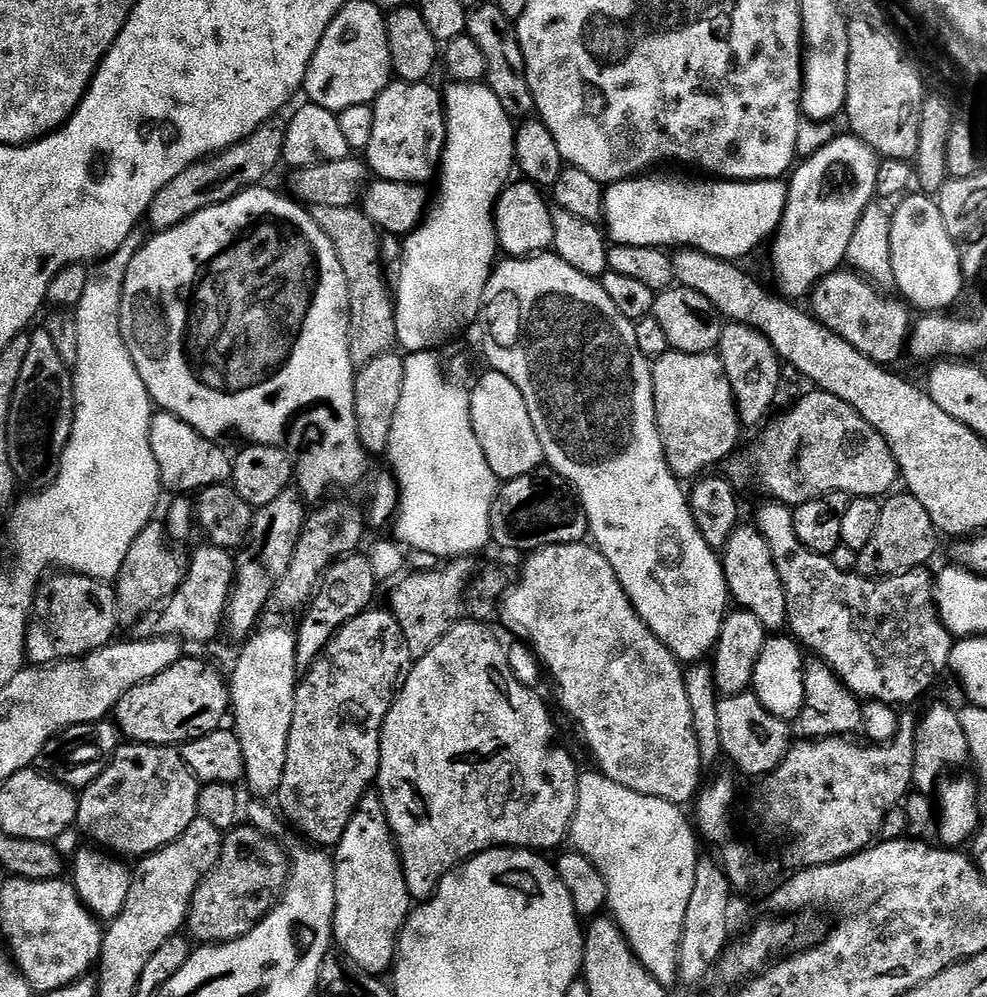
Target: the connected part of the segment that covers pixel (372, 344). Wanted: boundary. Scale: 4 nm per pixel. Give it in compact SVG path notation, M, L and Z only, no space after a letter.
M359 207L355 208L316 208L314 212L316 221L324 229L331 229L332 220L336 224L344 224L340 228L339 243L342 245L342 259L348 269L348 278L350 281L350 328L354 333L352 338L353 357L367 362L374 356L380 356L384 352L391 352L397 347L396 343L396 302L393 289L388 289L386 281L380 277L380 240L381 233L376 227L376 223L364 213Z

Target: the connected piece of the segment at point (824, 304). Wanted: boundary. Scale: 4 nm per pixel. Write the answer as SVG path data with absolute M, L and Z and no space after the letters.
M841 270L839 272L831 272L826 279L822 280L815 292L810 297L810 311L817 320L821 320L830 330L834 330L834 334L838 334L842 338L846 338L846 342L850 342L850 346L854 346L862 354L866 354L876 363L885 366L895 365L895 360L900 355L905 355L906 349L910 344L910 337L914 327L914 316L910 311L909 305L903 299L888 296L884 297L879 292L877 285L873 283L868 276L861 274L856 270Z

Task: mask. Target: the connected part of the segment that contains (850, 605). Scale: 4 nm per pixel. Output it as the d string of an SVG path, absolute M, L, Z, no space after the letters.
M767 502L756 512L755 527L760 529L762 535L766 538L766 542L770 546L770 554L774 554L774 566L778 570L778 574L782 578L782 586L786 594L786 610L788 611L787 627L790 629L791 635L813 657L823 660L836 672L836 676L841 682L853 693L853 695L863 698L865 701L877 700L883 704L893 706L901 706L900 704L912 704L943 672L949 671L948 659L952 653L954 637L952 633L946 630L946 626L940 621L940 616L936 612L936 597L934 595L934 576L928 573L927 567L916 568L913 572L907 572L901 576L886 576L883 578L869 578L853 572L843 572L838 570L831 556L820 556L816 552L811 552L806 546L800 544L798 534L794 534L794 518L792 517L793 509L786 504L778 504L775 502Z

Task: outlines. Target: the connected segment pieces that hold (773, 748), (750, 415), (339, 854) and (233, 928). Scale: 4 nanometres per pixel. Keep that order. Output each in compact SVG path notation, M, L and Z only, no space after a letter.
M749 690L725 696L718 702L718 731L722 738L722 753L744 776L763 778L773 772L786 758L794 743L794 728L789 721L778 718L762 706L756 693Z
M735 322L725 323L718 355L723 360L724 369L732 383L732 393L736 398L736 410L740 413L741 425L763 425L769 419L768 411L780 392L780 355L764 333L749 324Z
M370 790L358 802L350 826L346 826L346 834L342 834L339 844L335 845L334 859L337 890L332 935L335 943L338 946L340 943L341 950L349 956L345 957L359 971L383 977L393 967L396 941L414 901L406 886L396 837L392 835L386 810L375 791Z
M237 826L223 837L220 857L194 890L186 932L201 945L230 943L251 931L281 898L288 883L289 853L251 826Z

